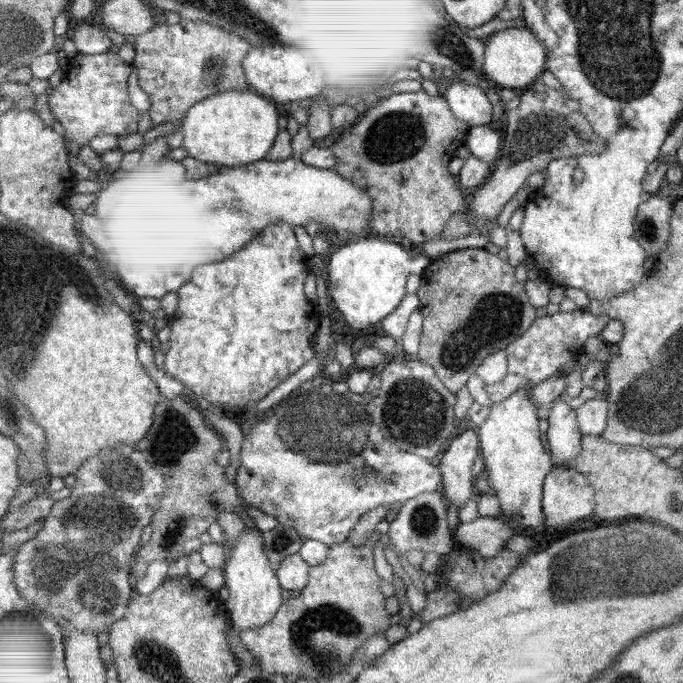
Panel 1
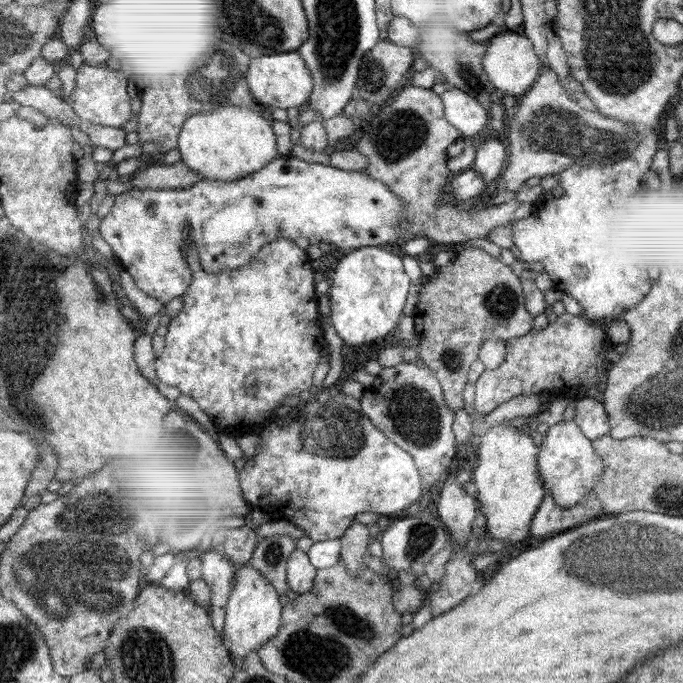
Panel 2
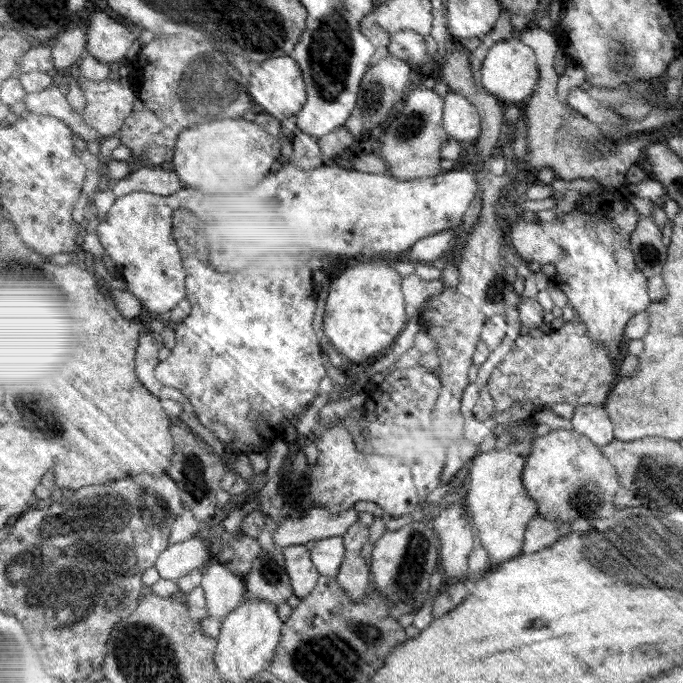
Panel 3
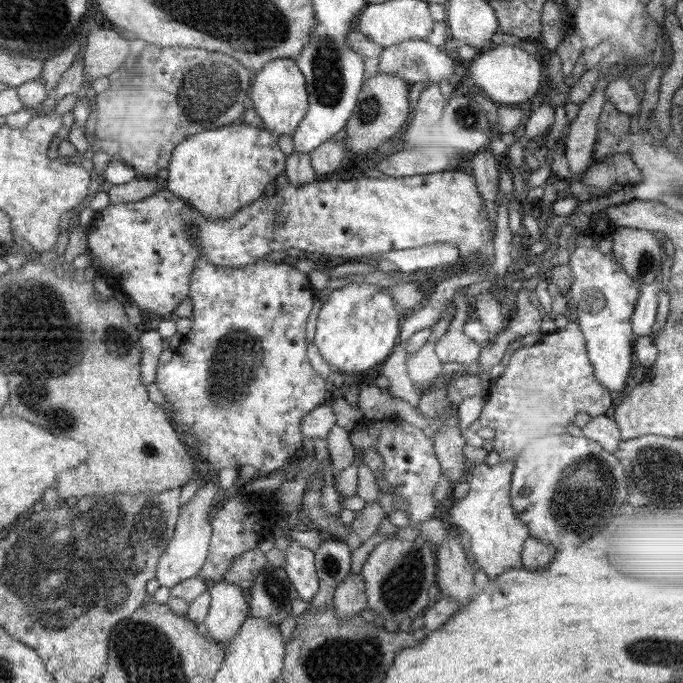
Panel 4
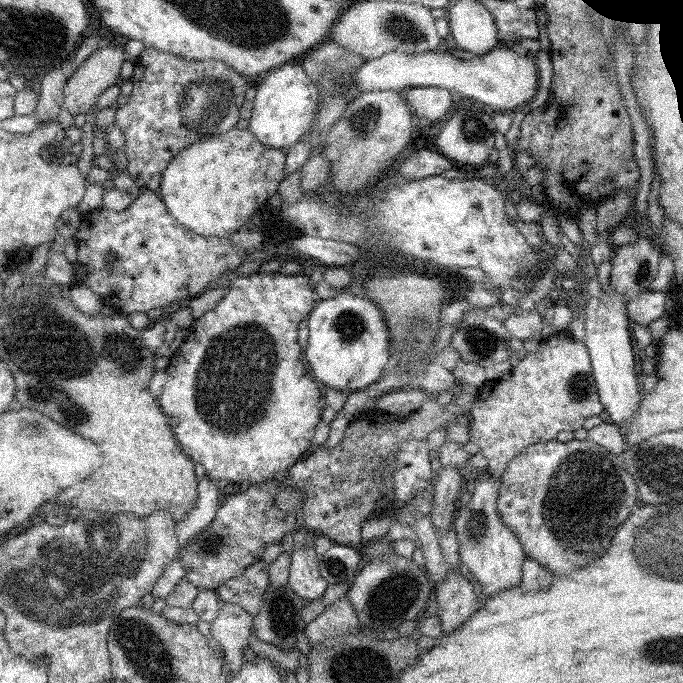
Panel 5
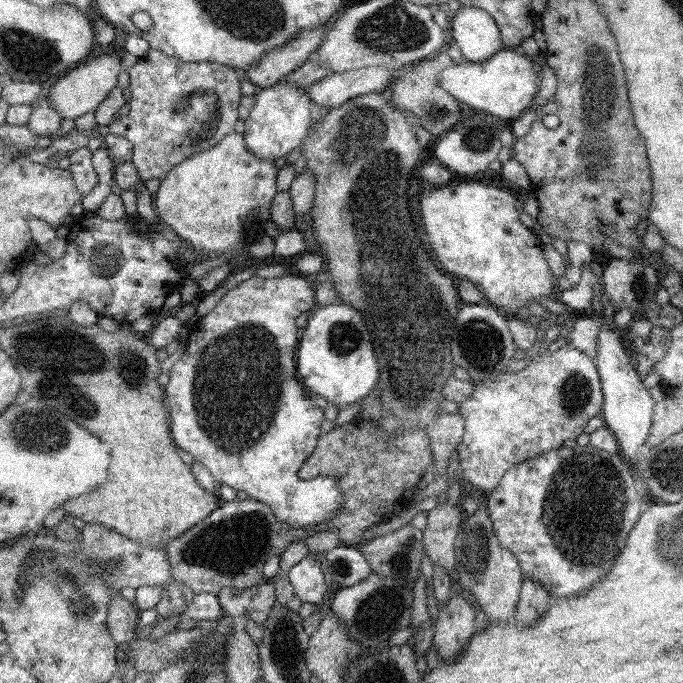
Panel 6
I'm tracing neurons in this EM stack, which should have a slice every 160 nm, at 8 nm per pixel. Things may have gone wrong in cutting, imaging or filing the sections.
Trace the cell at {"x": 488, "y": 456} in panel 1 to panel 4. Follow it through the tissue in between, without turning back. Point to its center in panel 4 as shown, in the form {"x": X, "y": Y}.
{"x": 492, "y": 528}

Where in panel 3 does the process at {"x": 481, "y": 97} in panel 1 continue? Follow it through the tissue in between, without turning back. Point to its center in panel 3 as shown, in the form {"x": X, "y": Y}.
{"x": 460, "y": 116}

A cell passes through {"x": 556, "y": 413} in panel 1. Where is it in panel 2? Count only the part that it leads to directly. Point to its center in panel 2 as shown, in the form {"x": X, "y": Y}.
{"x": 570, "y": 467}

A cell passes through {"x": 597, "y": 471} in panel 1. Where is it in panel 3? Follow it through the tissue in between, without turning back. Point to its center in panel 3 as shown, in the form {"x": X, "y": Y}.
{"x": 656, "y": 473}

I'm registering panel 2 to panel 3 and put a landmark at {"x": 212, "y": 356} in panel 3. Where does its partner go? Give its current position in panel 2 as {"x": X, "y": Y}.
{"x": 212, "y": 356}

